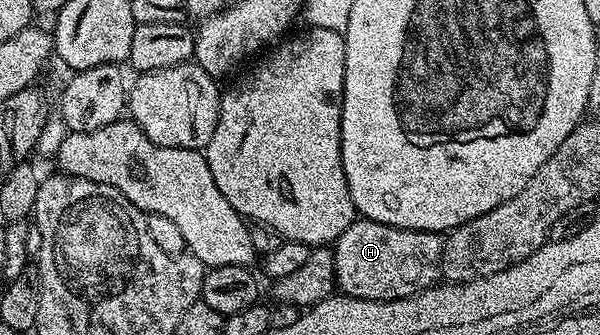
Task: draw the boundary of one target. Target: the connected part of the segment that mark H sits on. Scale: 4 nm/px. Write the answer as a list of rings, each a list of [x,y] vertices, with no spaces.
[[[361,217],[355,218],[344,233],[334,240],[334,286],[353,299],[392,301],[418,295],[442,279],[442,258],[446,240],[436,231],[417,231],[384,225]]]

